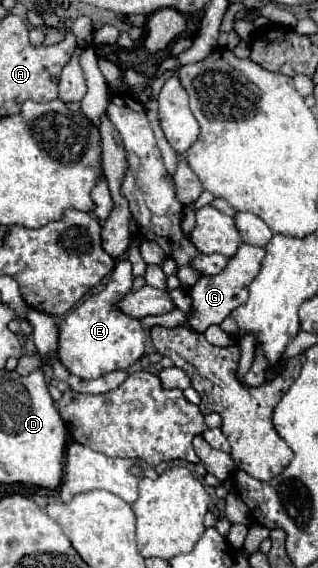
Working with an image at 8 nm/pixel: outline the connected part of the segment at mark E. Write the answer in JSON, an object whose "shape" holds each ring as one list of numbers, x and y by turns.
{"shape":[[119,260,113,268,113,274,103,288,103,292,87,298,83,304,73,308,63,324,59,326,59,360,63,366,79,378,99,378,113,370,125,370,137,362,145,352,145,330,139,320,123,314,117,308,117,302,131,290,133,274,131,262]]}

